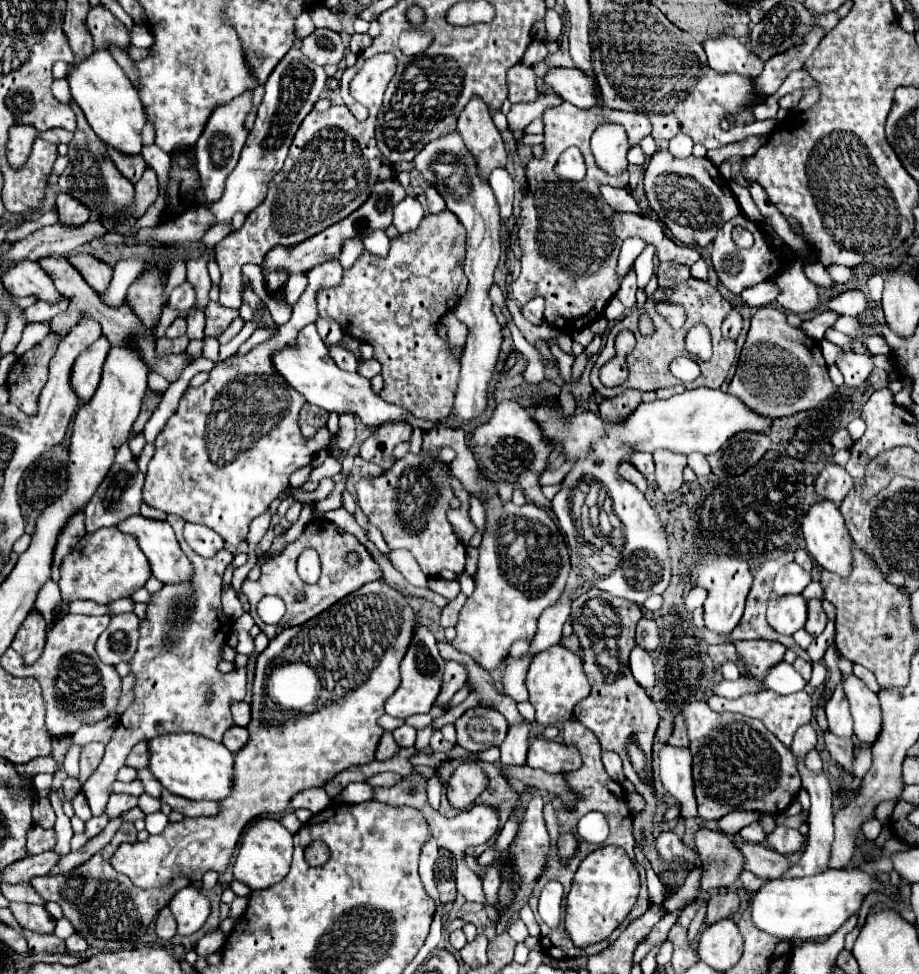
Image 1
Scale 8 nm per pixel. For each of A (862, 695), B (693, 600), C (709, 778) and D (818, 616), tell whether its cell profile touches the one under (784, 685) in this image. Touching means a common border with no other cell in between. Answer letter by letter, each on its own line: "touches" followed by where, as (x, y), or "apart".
A: apart
B: apart
C: apart
D: apart

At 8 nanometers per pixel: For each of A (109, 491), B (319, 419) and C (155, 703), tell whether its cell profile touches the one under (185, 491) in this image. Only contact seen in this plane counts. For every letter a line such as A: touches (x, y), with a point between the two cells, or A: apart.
A: touches (142, 487)
B: touches (301, 430)
C: touches (177, 515)

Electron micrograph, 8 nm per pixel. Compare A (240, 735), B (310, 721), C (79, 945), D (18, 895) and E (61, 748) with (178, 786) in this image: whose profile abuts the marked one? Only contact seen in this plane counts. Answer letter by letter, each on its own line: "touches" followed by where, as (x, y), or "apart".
A: touches (227, 748)
B: touches (232, 779)
C: apart
D: apart
E: apart

